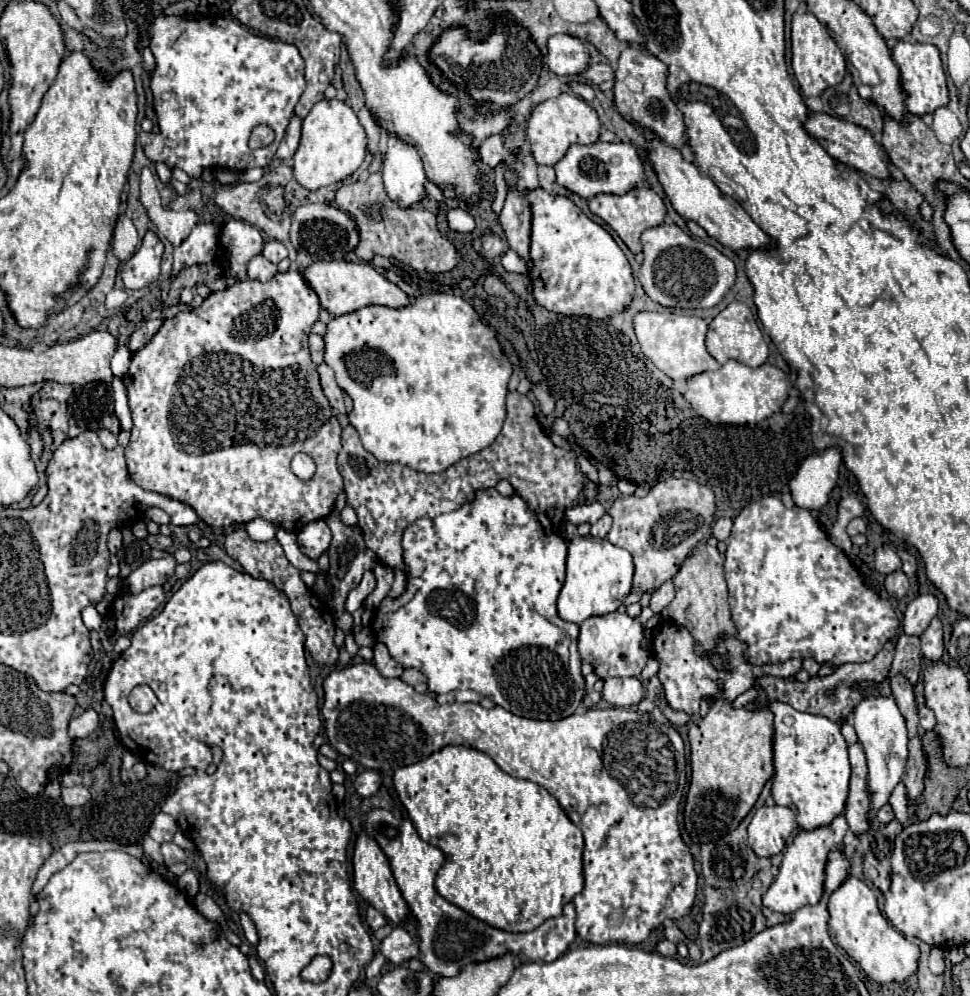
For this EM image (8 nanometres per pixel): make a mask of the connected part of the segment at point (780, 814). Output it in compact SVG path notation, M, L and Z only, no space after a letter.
M764 805L748 825L748 843L758 857L778 855L794 831L794 815L788 807Z

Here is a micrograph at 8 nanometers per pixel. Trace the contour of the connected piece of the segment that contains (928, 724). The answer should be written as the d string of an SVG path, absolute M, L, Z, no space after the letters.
M924 705L919 708L918 713L920 728L924 731L933 730L936 725L936 718L933 711Z

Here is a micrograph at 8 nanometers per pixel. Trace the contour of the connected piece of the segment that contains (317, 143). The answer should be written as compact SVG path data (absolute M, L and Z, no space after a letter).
M340 99L318 101L302 121L302 139L294 155L294 175L306 189L320 189L352 175L364 161L366 133L350 105Z

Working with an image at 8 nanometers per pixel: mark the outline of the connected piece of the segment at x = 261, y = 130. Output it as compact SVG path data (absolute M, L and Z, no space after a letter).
M258 125L254 131L252 131L252 135L250 135L250 147L252 149L258 149L258 147L266 147L266 145L270 145L272 141L274 141L274 131L270 131L270 127L266 127L266 125Z

